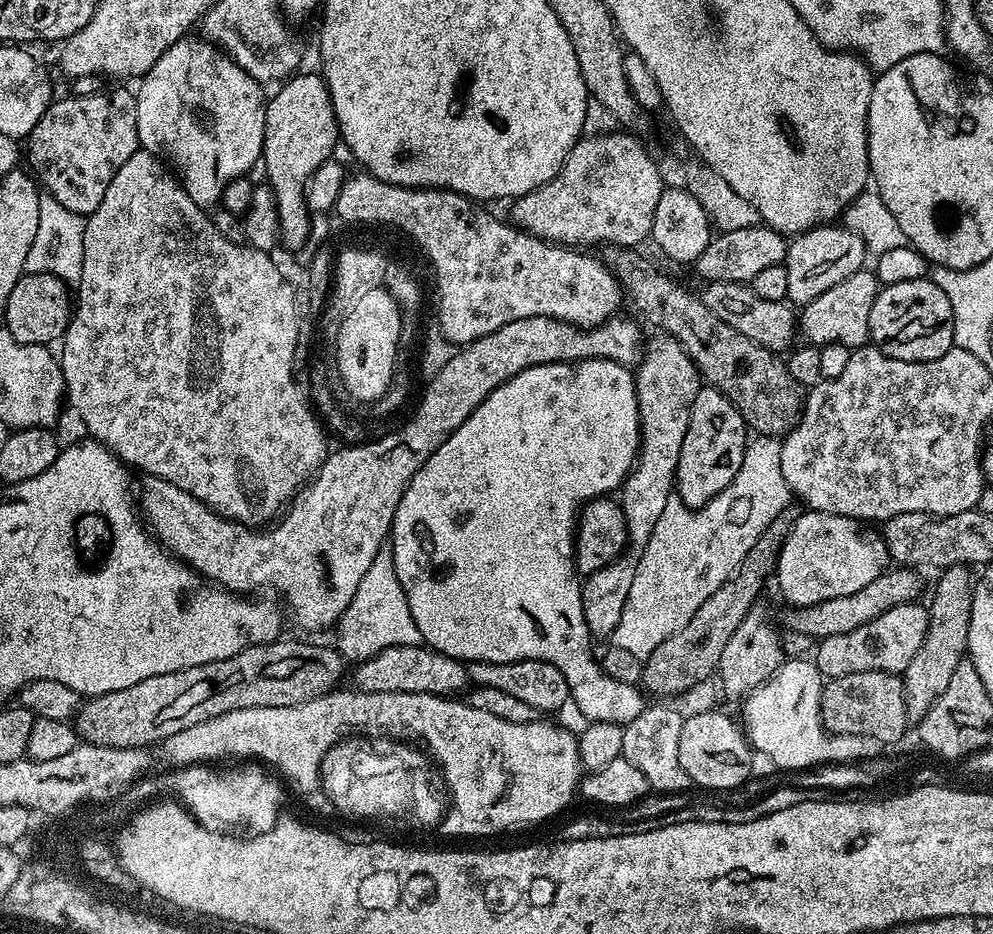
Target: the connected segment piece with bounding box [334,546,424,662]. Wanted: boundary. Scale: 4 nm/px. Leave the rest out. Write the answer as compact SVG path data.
M391 547L380 548L374 562L370 562L370 570L366 570L365 576L362 577L350 606L342 613L335 625L335 632L334 647L348 662L368 660L374 654L394 646L424 644L418 625L414 623L414 614L410 614L410 606L406 602L402 582L398 582Z

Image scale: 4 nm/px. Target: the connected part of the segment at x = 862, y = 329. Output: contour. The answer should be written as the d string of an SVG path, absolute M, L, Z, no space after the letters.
M861 270L850 274L850 278L838 282L838 286L830 286L826 294L818 294L818 298L803 305L798 316L799 335L805 336L808 339L805 341L812 346L844 344L853 350L865 347L869 343L870 306L874 306L877 291L878 279L875 271Z

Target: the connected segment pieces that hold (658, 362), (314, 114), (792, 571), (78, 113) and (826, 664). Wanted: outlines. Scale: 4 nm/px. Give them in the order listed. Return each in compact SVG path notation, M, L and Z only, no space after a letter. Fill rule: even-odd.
M656 334L649 344L647 341L634 375L640 415L640 453L618 492L618 503L626 518L628 546L614 562L583 577L580 590L588 633L594 638L611 637L614 626L618 626L618 618L622 618L622 606L626 606L626 598L630 598L630 586L634 583L640 556L646 542L650 542L650 534L654 534L654 526L658 526L658 518L662 518L662 510L666 510L666 502L674 494L682 438L686 438L690 410L702 387L696 363L688 357L684 347L667 334Z
M301 71L299 74L293 74L288 77L287 80L283 81L279 85L280 88L276 93L271 93L270 99L267 101L266 107L264 109L264 150L262 153L262 168L264 164L264 172L268 177L266 177L266 183L269 188L272 189L272 197L276 200L276 226L278 229L278 240L281 245L284 244L288 248L299 248L303 249L307 242L308 234L311 230L311 218L309 216L308 203L304 197L304 188L308 185L308 179L318 170L318 166L322 166L329 160L333 155L332 152L338 148L338 141L340 140L340 127L336 125L336 115L334 114L334 106L332 105L332 99L330 98L330 90L328 89L328 84L324 81L323 75L319 71L316 72L304 72Z
M808 510L800 515L781 548L774 573L774 580L780 583L780 592L788 599L787 603L801 608L826 602L830 598L842 598L846 594L854 594L862 590L862 586L874 582L874 578L888 571L890 567L888 544L884 541L883 535L872 528L875 527L854 520L850 516L839 516L829 512Z
M118 88L112 91L109 89L94 95L69 95L60 101L57 99L49 105L47 110L45 110L43 116L31 130L26 143L28 143L28 160L31 166L29 166L29 169L33 172L35 179L45 188L47 195L52 196L56 201L61 202L66 210L71 210L83 216L89 216L98 208L99 203L102 202L102 197L106 194L107 187L110 186L114 174L121 168L122 163L126 162L126 160L132 157L139 149L139 140L137 138L137 100L135 93L131 89L128 91L124 88Z
M920 602L894 606L878 618L850 630L846 634L834 634L815 646L814 663L820 675L828 680L859 671L886 671L902 674L908 668L910 658L918 654L922 638L928 629L928 608Z

